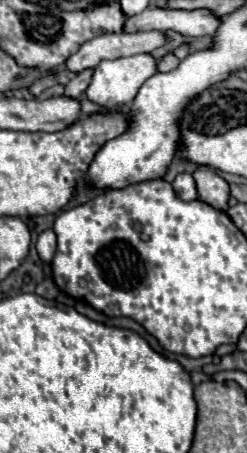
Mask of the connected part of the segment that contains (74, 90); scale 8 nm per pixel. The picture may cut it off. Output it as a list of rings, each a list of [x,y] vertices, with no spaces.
[[[92,70],[78,72],[78,74],[76,74],[76,78],[74,78],[74,80],[70,80],[70,82],[66,84],[66,88],[64,88],[64,94],[62,94],[62,96],[66,96],[66,98],[78,98],[78,96],[82,96],[82,94],[84,94],[84,90],[88,88],[88,84],[90,84],[90,78],[92,78]]]

